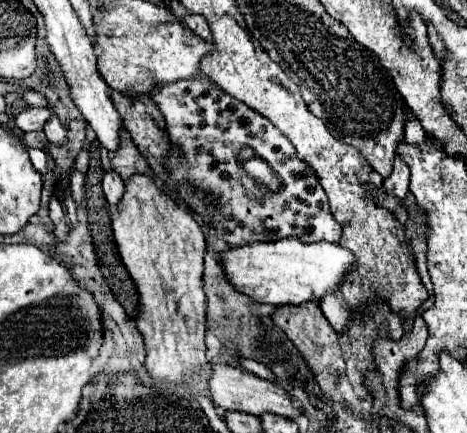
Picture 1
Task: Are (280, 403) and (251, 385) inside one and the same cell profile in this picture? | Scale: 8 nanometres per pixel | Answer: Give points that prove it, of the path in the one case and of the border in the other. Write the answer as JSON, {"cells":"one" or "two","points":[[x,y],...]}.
{"cells":"one","points":[[265,396]]}

